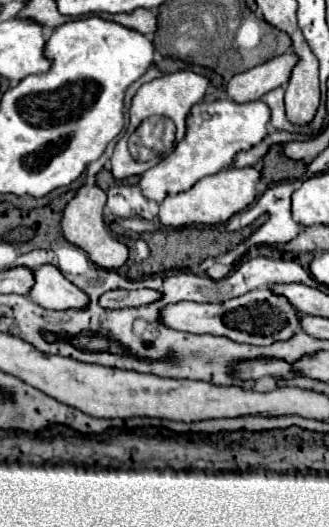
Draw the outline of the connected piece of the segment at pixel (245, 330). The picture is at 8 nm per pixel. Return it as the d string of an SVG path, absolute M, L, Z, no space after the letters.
M269 288L251 290L223 304L197 304L197 302L167 304L159 312L159 322L173 330L227 336L235 342L245 342L255 346L269 346L277 340L289 340L301 328L297 310L283 296L275 296Z

